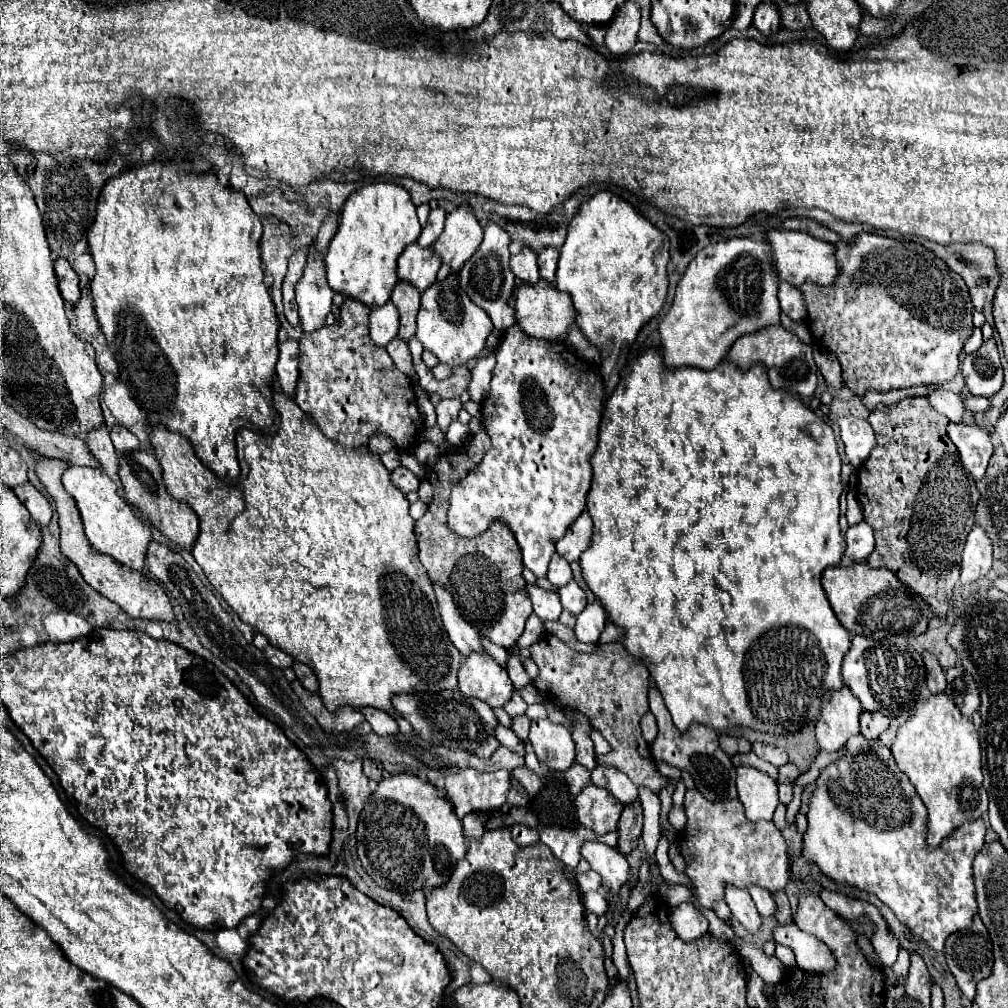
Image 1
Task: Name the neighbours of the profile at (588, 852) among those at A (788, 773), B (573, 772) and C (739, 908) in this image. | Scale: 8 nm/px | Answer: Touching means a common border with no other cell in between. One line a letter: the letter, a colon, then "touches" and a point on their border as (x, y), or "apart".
A: apart
B: apart
C: apart

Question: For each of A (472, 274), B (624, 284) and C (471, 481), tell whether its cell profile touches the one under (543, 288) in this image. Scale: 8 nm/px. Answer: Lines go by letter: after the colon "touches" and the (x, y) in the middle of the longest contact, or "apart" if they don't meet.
A: touches (512, 307)
B: touches (570, 299)
C: touches (536, 337)

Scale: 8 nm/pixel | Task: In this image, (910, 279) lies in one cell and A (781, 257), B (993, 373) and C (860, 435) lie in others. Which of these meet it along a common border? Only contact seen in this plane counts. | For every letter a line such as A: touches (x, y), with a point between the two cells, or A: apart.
A: touches (835, 279)
B: touches (959, 362)
C: apart

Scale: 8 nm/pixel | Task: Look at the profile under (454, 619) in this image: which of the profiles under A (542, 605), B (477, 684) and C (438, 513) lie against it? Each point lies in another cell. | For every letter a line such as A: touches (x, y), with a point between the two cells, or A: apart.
A: apart
B: touches (473, 652)
C: touches (457, 605)

